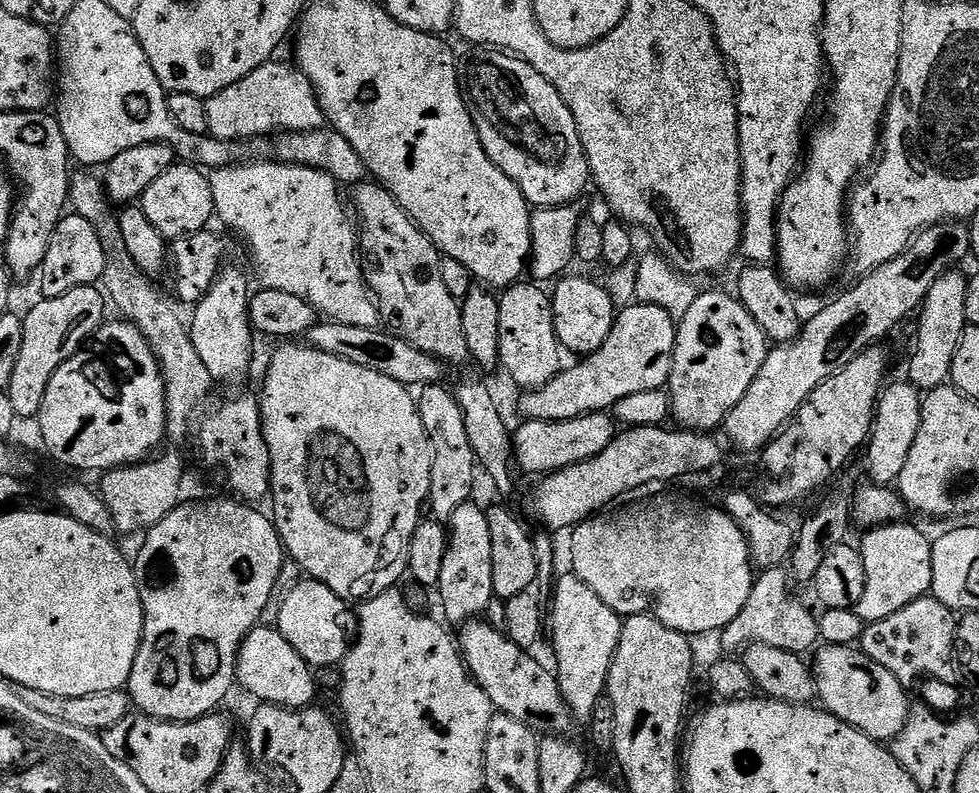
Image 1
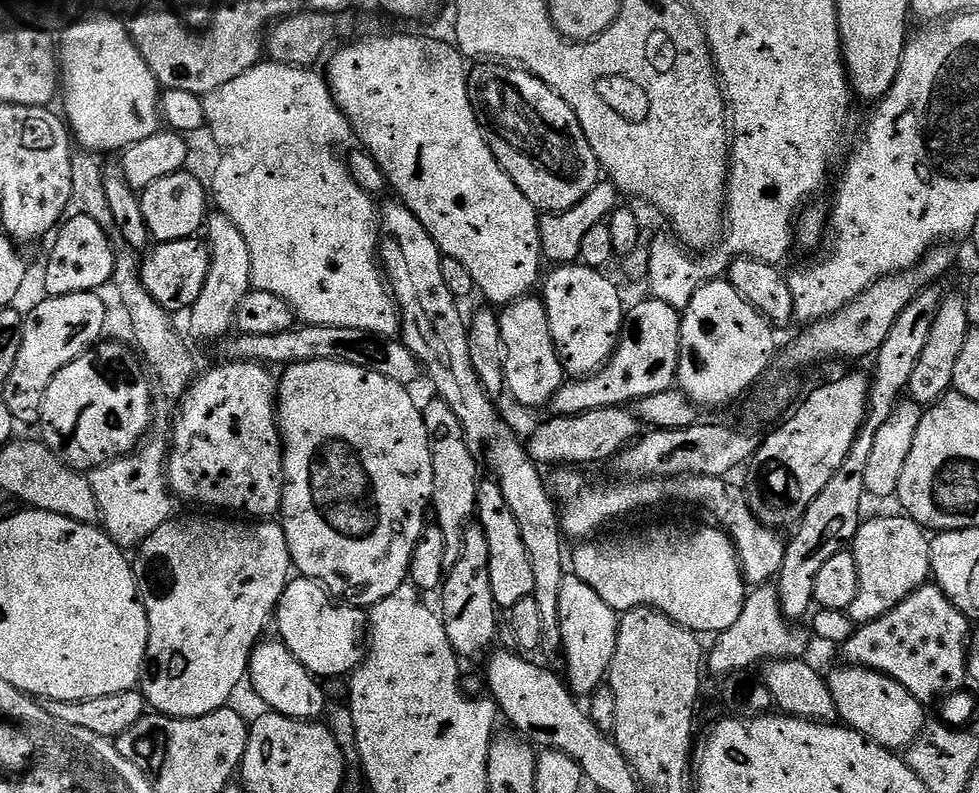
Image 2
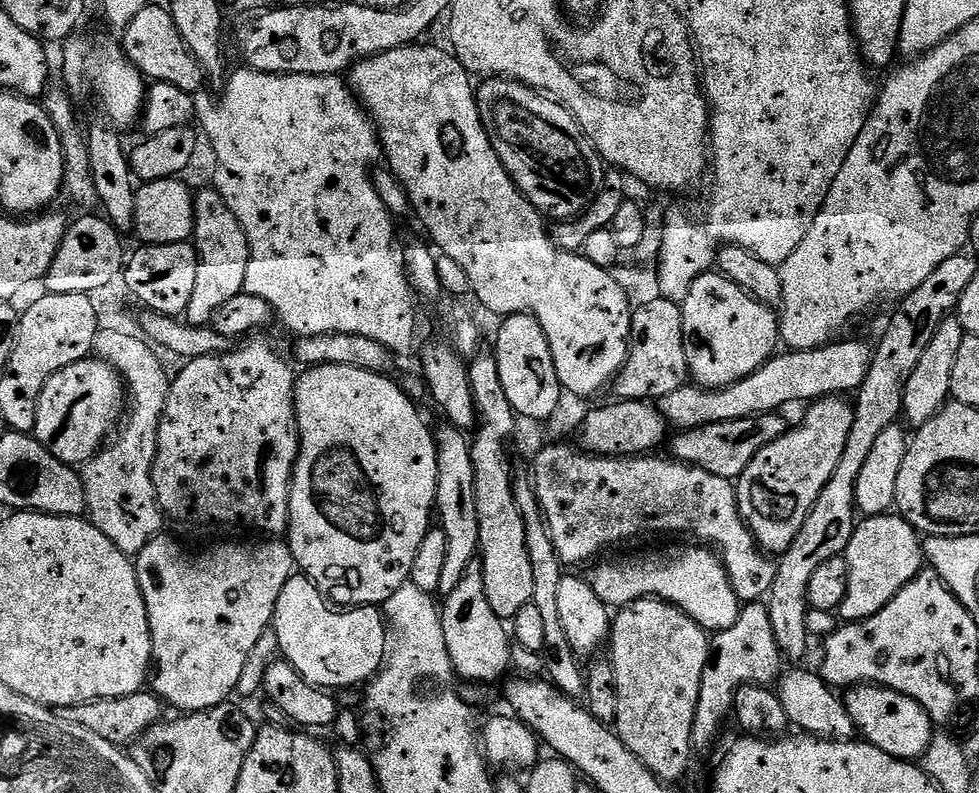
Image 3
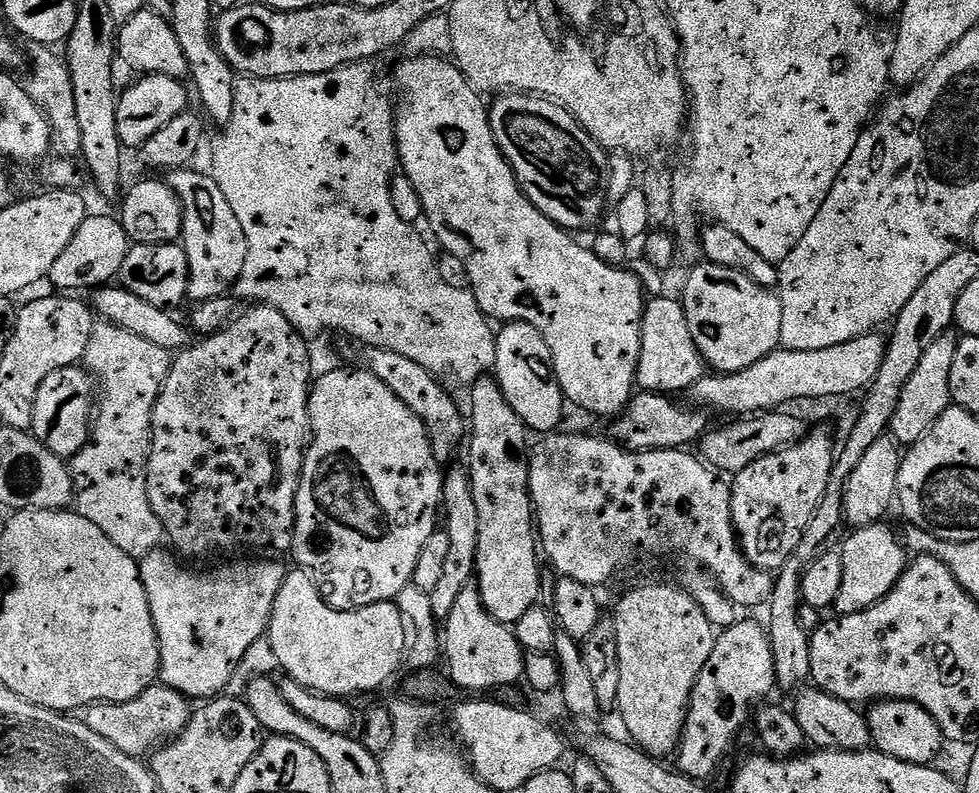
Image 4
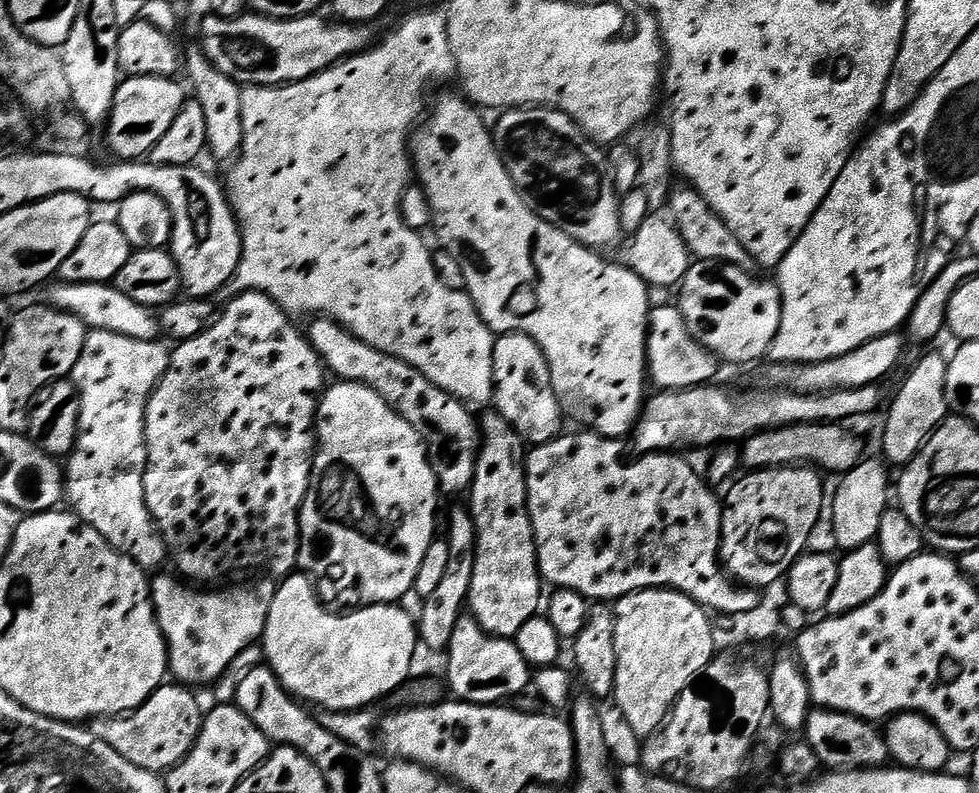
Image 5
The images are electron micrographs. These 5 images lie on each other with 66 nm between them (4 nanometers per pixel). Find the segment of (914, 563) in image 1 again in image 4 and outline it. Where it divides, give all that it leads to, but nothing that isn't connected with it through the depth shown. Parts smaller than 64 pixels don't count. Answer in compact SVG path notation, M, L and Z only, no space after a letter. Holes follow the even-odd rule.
M884 522L867 524L864 528L855 529L851 533L853 536L843 541L839 549L842 558L842 590L838 590L838 598L834 605L837 617L858 614L886 599L907 568L910 560L907 549L899 535L895 535L886 525Z

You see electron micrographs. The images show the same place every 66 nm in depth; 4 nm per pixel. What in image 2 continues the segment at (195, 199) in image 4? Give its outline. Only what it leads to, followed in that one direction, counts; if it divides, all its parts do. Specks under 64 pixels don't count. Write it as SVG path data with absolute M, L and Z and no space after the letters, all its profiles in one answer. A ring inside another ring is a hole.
M219 214L209 215L206 221L206 243L210 253L206 284L202 286L202 294L198 294L198 302L187 313L188 328L192 331L191 339L213 340L219 342L233 331L236 322L238 302L246 298L252 288L250 274L250 249L246 246L246 238L230 222L230 218Z

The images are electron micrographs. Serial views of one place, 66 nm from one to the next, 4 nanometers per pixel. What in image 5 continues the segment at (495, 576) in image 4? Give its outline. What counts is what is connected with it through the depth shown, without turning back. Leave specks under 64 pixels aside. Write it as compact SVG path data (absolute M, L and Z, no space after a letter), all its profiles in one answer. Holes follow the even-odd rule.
M495 410L479 417L478 427L481 434L480 441L480 457L476 460L476 474L472 479L470 489L470 497L472 496L472 504L470 503L470 511L472 520L476 524L476 561L474 562L474 578L470 578L470 594L468 595L467 607L470 614L482 627L489 632L491 636L499 636L501 638L515 638L518 630L522 630L522 626L526 626L526 622L530 622L532 616L537 615L542 608L542 596L540 600L540 584L542 585L542 577L540 575L540 563L536 560L536 535L532 529L532 516L528 513L528 470L526 467L526 441L524 437L518 435L516 428L510 422L506 422L506 418L501 416Z

